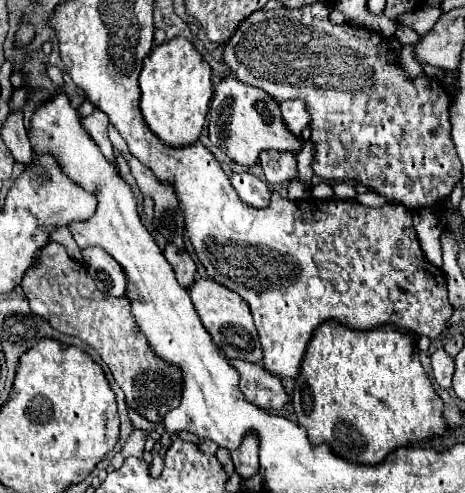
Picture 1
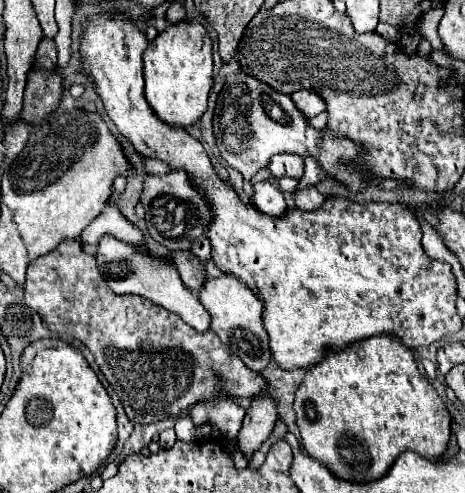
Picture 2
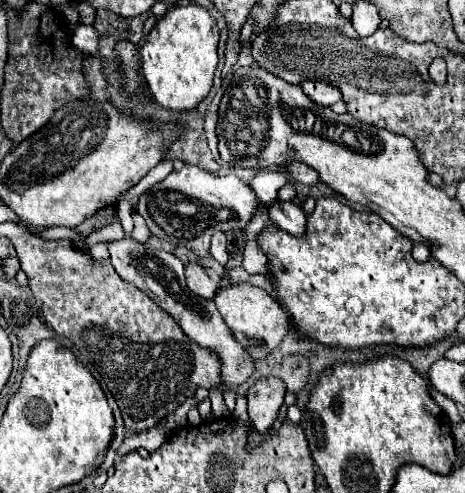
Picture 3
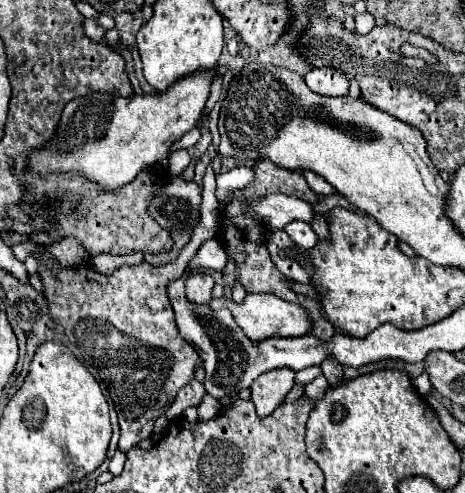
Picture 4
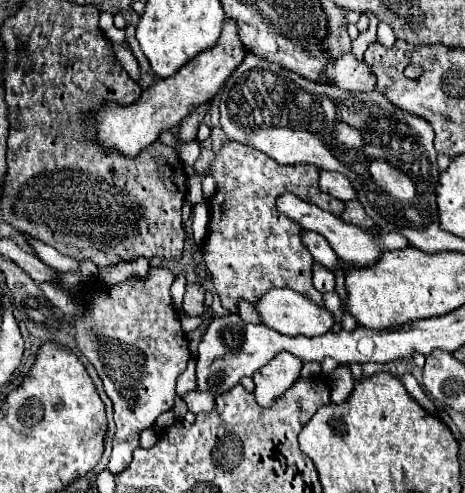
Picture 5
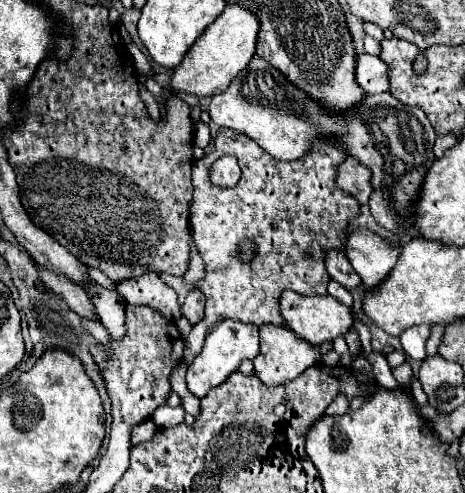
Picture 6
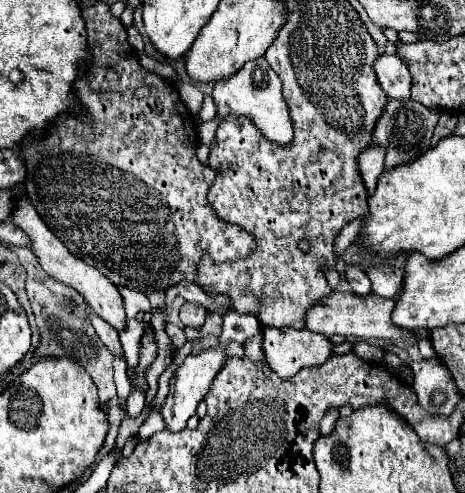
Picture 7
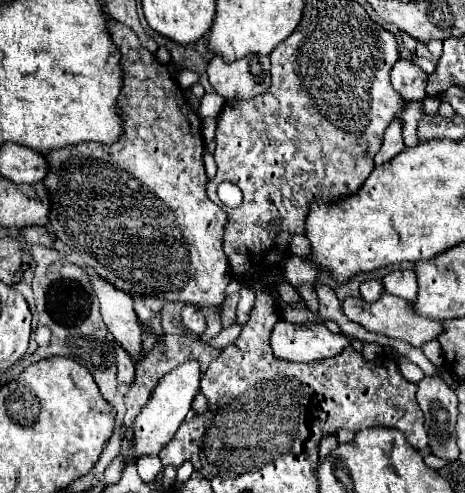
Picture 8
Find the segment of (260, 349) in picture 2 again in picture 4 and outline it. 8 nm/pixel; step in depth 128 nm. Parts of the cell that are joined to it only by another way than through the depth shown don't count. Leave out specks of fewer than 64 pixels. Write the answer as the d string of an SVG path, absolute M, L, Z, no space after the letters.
M246 294L244 302L240 302L240 304L236 304L234 300L226 300L226 298L214 298L210 302L210 308L212 310L228 308L232 312L236 324L244 330L244 334L252 342L262 342L268 338L296 338L296 336L304 336L310 332L306 312L298 304L290 304L272 294Z

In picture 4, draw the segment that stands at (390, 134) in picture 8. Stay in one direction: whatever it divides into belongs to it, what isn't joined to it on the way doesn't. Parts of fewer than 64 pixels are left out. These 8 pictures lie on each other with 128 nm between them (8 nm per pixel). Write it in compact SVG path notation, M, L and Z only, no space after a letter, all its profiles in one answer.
M304 170L302 174L304 174L308 186L310 186L316 194L332 194L332 192L334 192L334 188L332 188L322 176L316 176L316 172L312 172L312 170Z

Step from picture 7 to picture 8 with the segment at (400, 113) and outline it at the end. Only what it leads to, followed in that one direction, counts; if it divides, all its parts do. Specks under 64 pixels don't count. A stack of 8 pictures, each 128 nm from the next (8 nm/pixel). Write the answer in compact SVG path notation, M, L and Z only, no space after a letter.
M418 100L406 102L406 106L400 112L400 122L402 122L402 136L404 136L404 146L412 148L420 142L418 138L418 122L422 120L424 110Z

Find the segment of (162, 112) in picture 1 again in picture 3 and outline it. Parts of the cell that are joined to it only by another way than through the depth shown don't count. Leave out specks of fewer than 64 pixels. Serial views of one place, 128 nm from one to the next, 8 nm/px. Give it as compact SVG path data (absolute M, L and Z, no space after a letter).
M196 4L176 6L156 22L146 44L140 48L140 66L150 94L162 108L190 112L198 108L204 96L208 96L218 64L218 38L220 32L216 20Z

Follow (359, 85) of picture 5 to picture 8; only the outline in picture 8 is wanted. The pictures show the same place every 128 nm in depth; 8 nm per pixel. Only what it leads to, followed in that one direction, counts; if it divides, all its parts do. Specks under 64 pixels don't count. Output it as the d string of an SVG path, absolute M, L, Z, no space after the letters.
M398 60L390 70L390 84L402 100L424 100L424 80L428 76L408 60Z

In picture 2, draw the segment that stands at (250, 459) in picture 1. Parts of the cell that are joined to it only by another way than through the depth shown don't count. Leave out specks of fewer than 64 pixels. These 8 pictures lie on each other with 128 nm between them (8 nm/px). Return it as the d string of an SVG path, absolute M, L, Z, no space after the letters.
M260 396L254 400L252 408L248 408L242 430L238 434L238 448L246 458L262 446L262 442L270 436L276 424L276 402L270 396Z

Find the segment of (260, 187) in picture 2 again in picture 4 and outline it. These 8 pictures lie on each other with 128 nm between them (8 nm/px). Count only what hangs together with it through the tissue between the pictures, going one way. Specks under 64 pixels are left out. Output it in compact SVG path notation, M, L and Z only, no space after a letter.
M294 220L294 222L286 224L284 232L294 240L294 244L298 244L300 248L306 248L306 250L318 242L318 236L314 234L312 226L304 220Z

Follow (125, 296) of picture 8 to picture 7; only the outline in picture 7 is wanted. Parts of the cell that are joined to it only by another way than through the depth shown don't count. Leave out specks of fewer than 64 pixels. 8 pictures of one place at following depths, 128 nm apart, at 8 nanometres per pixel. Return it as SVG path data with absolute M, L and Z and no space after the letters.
M18 194L14 196L14 212L10 216L10 220L14 222L14 226L18 226L28 238L30 238L30 248L38 260L38 264L54 278L54 280L60 280L62 284L66 286L72 286L76 288L84 298L86 298L86 304L100 316L104 318L106 322L110 322L114 328L122 330L124 328L124 322L126 322L126 314L124 314L124 304L122 304L122 296L118 294L116 286L100 272L96 272L96 268L84 264L84 260L72 256L68 252L68 248L48 230L48 226L40 220L38 212L32 208L32 204L28 202L28 198L24 194Z

